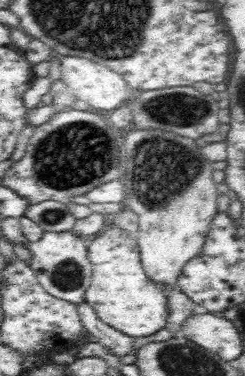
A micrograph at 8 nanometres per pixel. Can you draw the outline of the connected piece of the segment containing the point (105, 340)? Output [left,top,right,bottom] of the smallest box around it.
[78,302,135,357]

